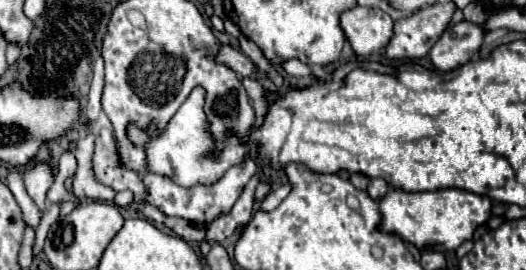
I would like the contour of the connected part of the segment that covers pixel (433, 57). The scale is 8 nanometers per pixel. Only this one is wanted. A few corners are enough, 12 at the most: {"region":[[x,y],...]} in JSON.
{"region":[[466,19],[448,27],[430,51],[448,71],[480,49],[484,25]]}

